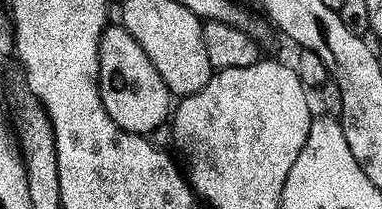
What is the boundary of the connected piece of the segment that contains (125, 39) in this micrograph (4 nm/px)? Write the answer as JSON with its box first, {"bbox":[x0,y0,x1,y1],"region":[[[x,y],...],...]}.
{"bbox":[99,26,173,134],"region":[[[108,26],[103,30],[103,37],[99,43],[99,93],[109,118],[113,118],[113,122],[117,122],[117,126],[124,132],[148,134],[164,127],[173,108],[173,97],[161,74],[157,74],[157,66],[149,62],[149,54],[145,54],[145,50],[137,46],[133,34],[126,32],[122,26]]]}

